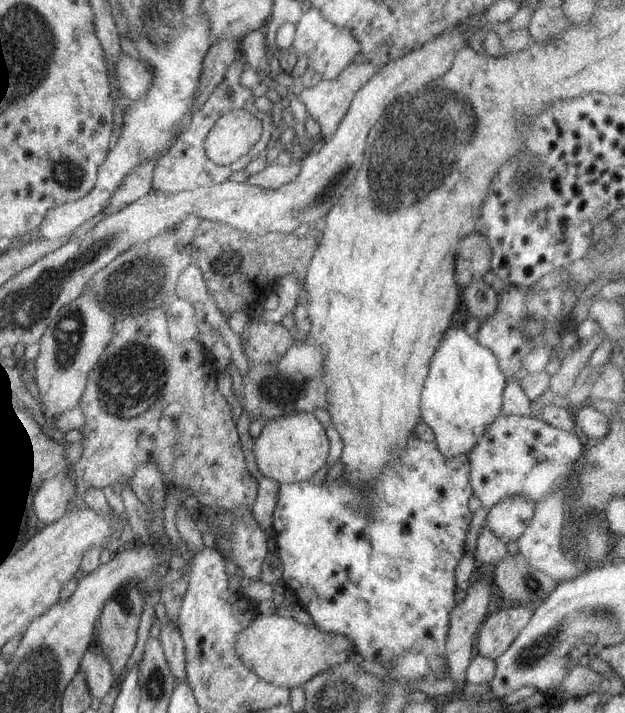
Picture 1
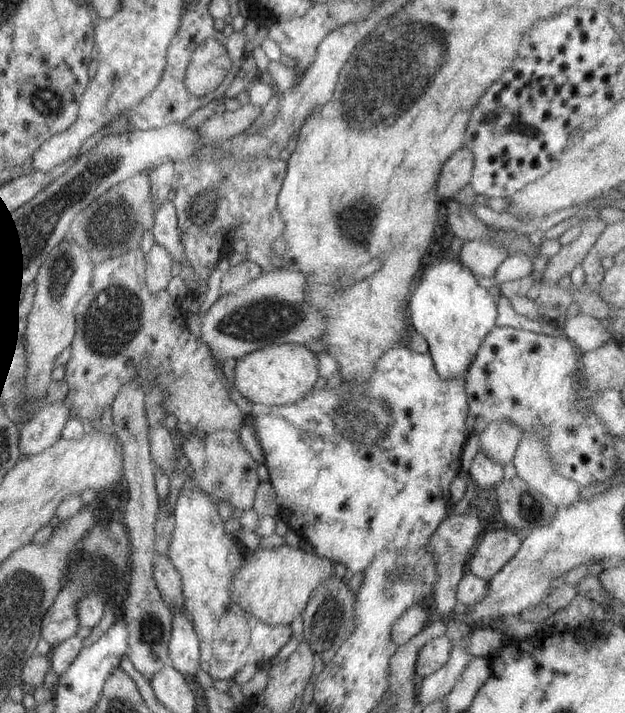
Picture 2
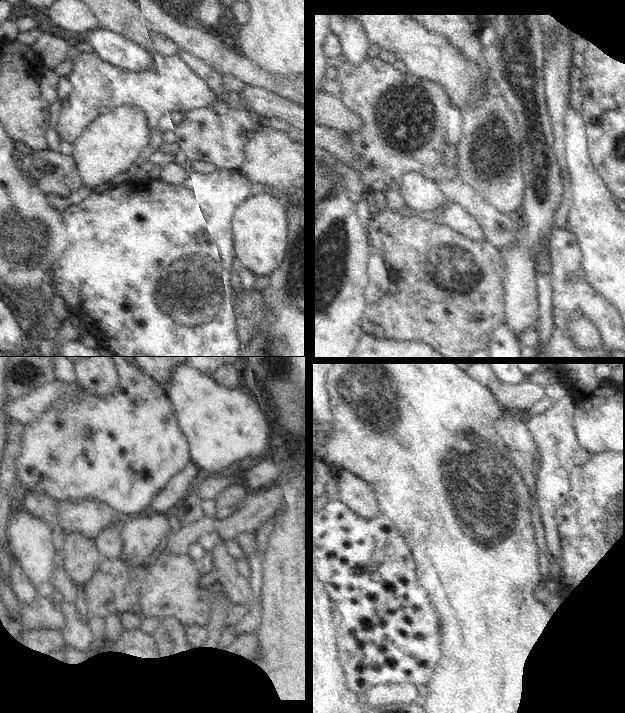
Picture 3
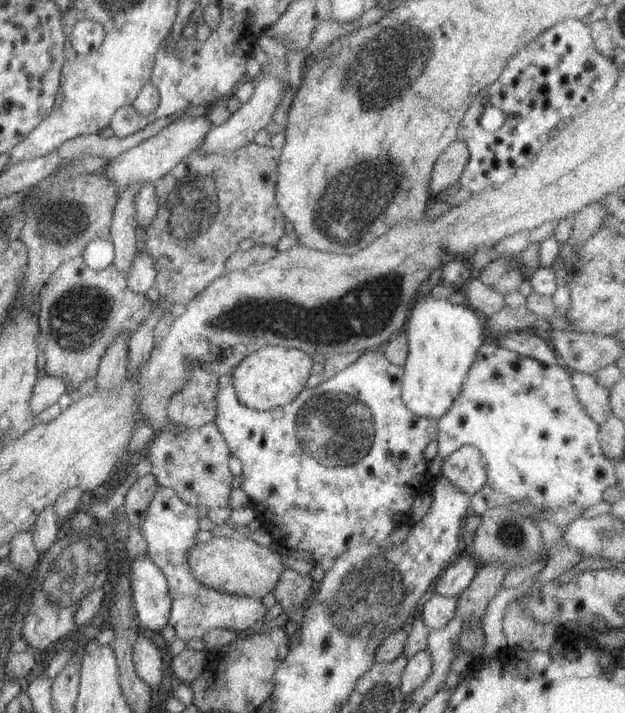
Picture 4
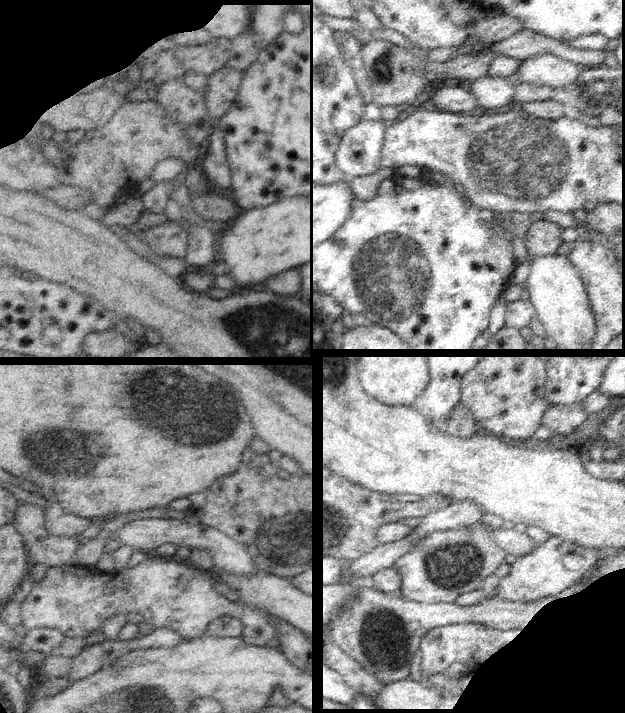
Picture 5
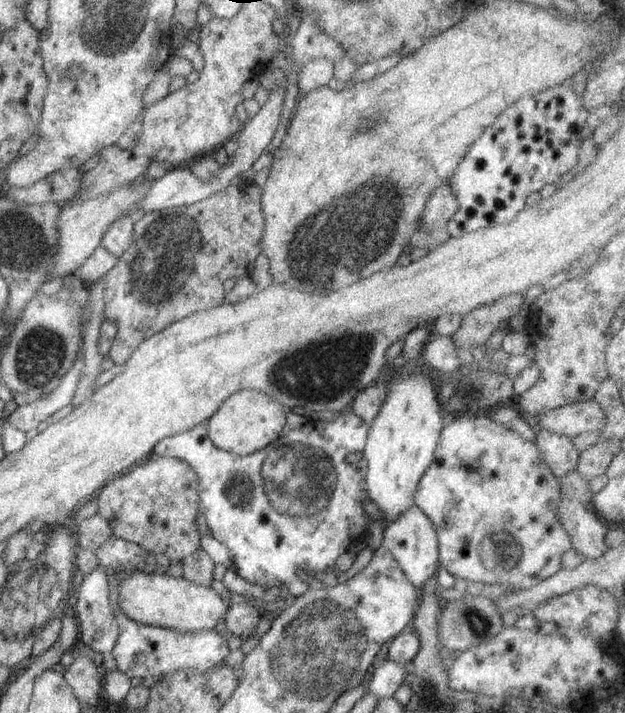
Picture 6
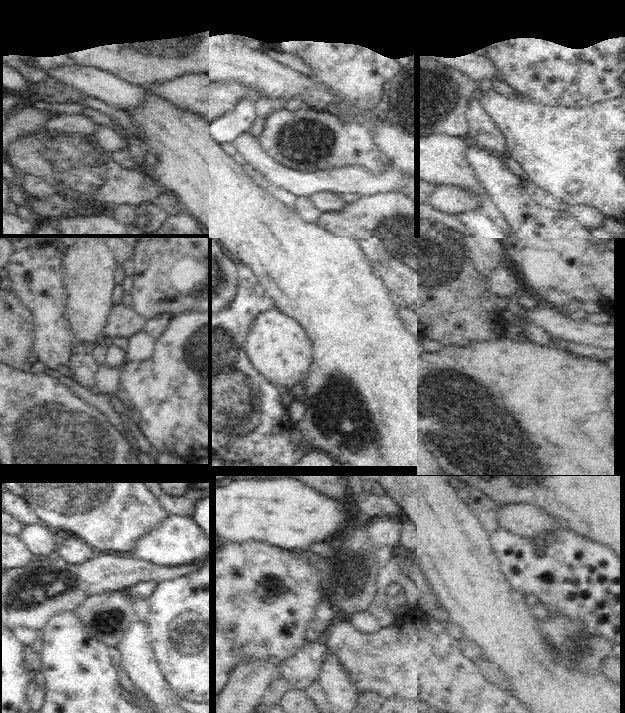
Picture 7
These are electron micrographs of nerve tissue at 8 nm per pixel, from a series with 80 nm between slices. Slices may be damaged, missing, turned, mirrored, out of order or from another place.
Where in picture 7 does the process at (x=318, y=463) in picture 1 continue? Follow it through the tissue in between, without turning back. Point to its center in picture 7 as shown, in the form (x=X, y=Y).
(x=279, y=350)

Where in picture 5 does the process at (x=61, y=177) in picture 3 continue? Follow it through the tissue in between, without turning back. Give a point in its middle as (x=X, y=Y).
(x=544, y=237)

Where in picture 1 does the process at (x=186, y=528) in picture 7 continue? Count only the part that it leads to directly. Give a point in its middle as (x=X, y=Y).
(x=507, y=520)

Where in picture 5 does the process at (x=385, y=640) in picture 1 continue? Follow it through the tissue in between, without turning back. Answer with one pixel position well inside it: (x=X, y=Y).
(x=473, y=262)

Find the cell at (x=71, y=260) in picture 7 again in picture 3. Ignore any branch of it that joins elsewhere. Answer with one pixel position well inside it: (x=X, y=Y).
(x=108, y=146)

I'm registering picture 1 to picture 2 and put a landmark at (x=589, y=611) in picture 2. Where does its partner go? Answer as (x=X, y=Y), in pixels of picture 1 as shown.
(x=586, y=682)

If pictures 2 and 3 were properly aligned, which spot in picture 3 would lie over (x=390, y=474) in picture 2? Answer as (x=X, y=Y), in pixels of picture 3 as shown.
(x=124, y=279)

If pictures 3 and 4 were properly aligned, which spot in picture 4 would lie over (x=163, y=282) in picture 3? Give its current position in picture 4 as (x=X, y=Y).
(x=343, y=456)

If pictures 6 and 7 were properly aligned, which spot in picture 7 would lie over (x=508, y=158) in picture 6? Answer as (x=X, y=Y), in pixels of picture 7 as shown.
(x=571, y=575)

